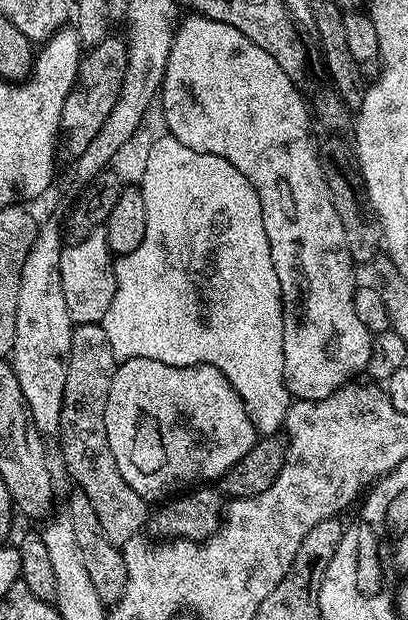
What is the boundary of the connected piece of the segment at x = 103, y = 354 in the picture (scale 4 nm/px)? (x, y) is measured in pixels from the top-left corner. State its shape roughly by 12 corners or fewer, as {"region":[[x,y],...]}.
{"region":[[102,325],[72,330],[57,442],[105,537],[148,526],[105,433],[116,366]]}

